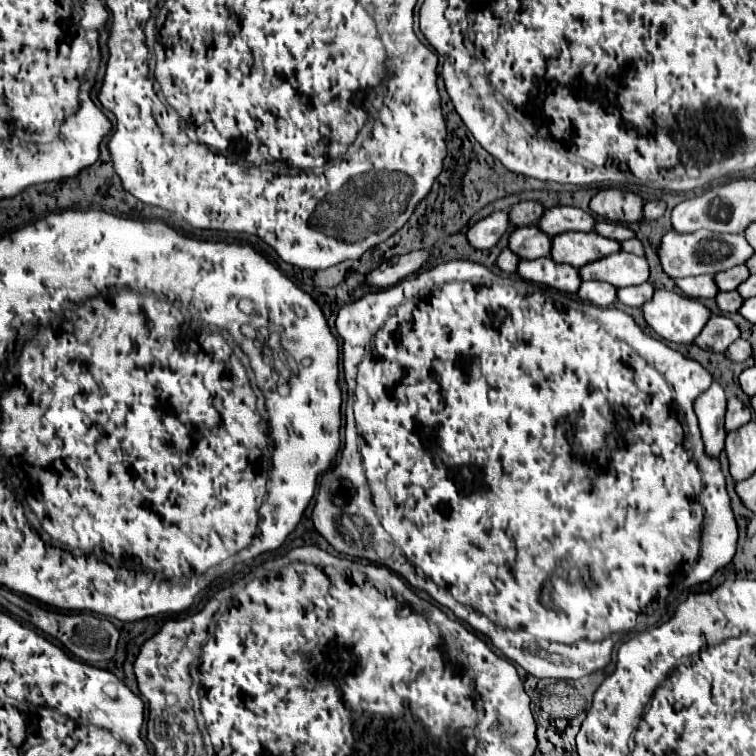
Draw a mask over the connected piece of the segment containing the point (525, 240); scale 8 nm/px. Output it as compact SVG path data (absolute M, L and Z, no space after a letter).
M527 225L511 233L509 247L523 259L539 259L551 255L551 237L537 225Z

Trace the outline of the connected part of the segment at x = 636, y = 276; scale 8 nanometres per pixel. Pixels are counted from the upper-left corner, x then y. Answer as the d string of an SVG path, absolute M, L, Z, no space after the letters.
M621 251L583 265L579 269L579 275L583 281L607 281L615 287L641 285L649 279L649 263L645 257Z

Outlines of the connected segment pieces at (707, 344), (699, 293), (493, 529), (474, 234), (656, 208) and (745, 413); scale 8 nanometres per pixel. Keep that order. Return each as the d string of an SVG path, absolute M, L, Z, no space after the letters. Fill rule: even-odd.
M715 315L707 327L703 329L703 333L699 335L697 345L701 349L707 349L707 351L717 351L717 353L725 353L727 347L737 341L741 337L741 329L737 327L737 323L729 317L723 317L723 315Z
M713 275L683 277L683 279L677 279L675 283L685 295L689 295L693 299L715 299L715 295L719 293L719 287L717 287Z
M454 260L415 273L413 277L407 277L387 289L369 291L361 299L343 305L337 313L335 325L339 337L343 339L343 367L345 363L355 363L355 367L345 367L345 371L351 373L351 369L357 369L353 391L353 415L357 433L355 429L347 427L341 461L333 467L333 475L321 477L319 493L315 499L317 503L311 515L315 529L339 553L355 551L355 555L351 557L363 557L369 561L377 559L379 555L381 559L389 559L395 553L395 543L401 549L403 557L409 559L409 563L413 565L403 569L393 567L395 573L405 575L413 587L427 591L437 603L449 607L459 619L461 603L463 607L467 607L465 621L469 621L471 625L477 623L475 611L479 611L489 623L493 623L497 629L503 629L483 633L493 641L493 645L501 653L517 661L529 675L539 679L581 679L603 669L611 661L611 651L615 645L615 639L609 639L611 635L655 627L665 619L669 599L677 599L679 593L683 593L685 589L709 581L721 567L731 563L737 551L737 521L725 489L725 475L721 471L721 463L717 457L711 457L705 451L699 423L693 411L695 399L709 389L713 377L701 363L687 359L681 351L671 349L667 343L659 339L655 341L653 337L643 333L643 329L635 323L631 315L613 306L595 307L579 299L571 299L567 293L559 293L549 287L531 283L521 285L521 281L496 275L481 263ZM611 433L619 433L619 445L623 445L623 461L619 463L613 463L609 451L605 449L609 445ZM703 491L717 493L713 493L709 501L705 501L703 505ZM543 641L548 641L548 651L552 648L553 655L543 655Z
M497 211L491 213L489 217L477 221L469 233L467 239L475 249L491 249L509 229L509 213L507 211Z
M647 201L643 213L645 213L645 219L659 219L663 217L665 209L667 209L665 201Z
M731 395L727 399L727 415L725 415L725 429L737 429L745 425L751 419L751 409L743 405L743 401L737 395Z

